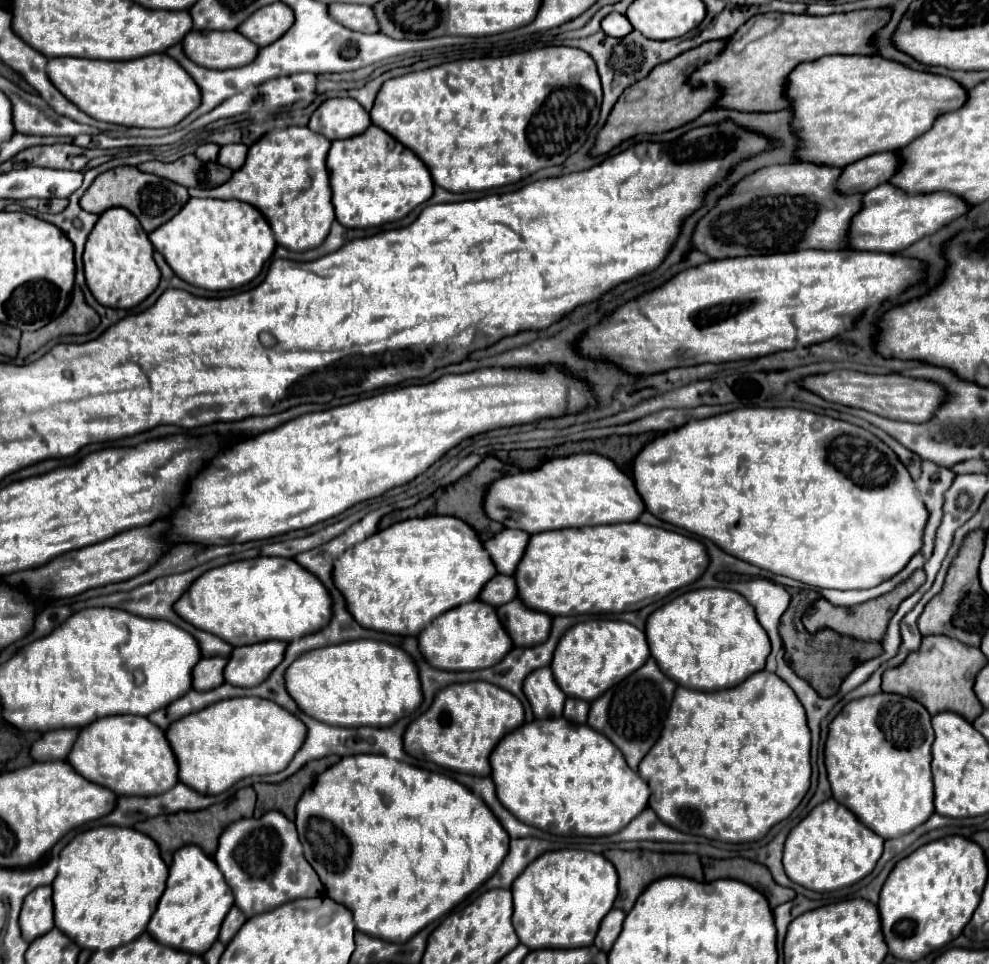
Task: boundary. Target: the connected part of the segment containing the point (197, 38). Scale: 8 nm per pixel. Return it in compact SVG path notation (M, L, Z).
M191 31L183 39L185 53L191 61L209 69L231 69L249 65L259 53L259 47L241 33L211 33Z

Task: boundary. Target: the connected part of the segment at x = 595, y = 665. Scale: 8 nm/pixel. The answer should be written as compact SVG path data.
M589 619L573 625L559 641L555 657L551 661L551 671L565 695L583 701L593 701L605 693L615 681L631 675L643 661L649 659L649 645L645 633L631 623L613 619Z

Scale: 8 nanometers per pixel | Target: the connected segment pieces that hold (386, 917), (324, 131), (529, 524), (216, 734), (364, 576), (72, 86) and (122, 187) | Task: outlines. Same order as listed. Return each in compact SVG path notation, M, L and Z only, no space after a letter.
M385 755L343 757L339 763L335 763L327 771L323 771L315 779L313 787L307 789L303 793L303 797L299 799L295 825L297 825L299 837L301 837L301 843L303 843L303 849L305 849L305 859L317 871L321 883L325 885L327 897L331 897L333 901L345 905L353 913L355 925L357 925L357 929L361 933L367 933L371 937L379 937L383 941L395 941L395 943L409 941L425 925L441 919L453 907L457 907L465 897L469 897L475 889L479 889L491 877L491 873L495 873L495 869L499 867L499 861L503 861L503 857L507 855L507 841L509 841L509 833L503 829L499 819L491 813L491 809L483 803L483 799L479 795L475 795L471 789L467 789L465 785L457 783L455 779L451 779L445 773L427 771L427 769L409 765L405 761L389 759Z
M327 99L311 117L309 121L309 129L315 133L325 135L329 141L335 139L347 139L347 137L355 137L359 133L363 133L367 127L371 125L371 117L369 113L355 101L355 99Z
M581 453L546 460L536 469L497 479L487 491L485 511L493 521L509 529L523 529L533 535L565 527L637 521L647 507L633 479L615 461L597 453Z
M237 697L213 703L197 713L175 721L167 739L179 757L179 777L199 793L219 795L237 781L251 775L271 775L287 767L287 761L303 743L303 723L273 701L259 697Z
M449 515L407 519L381 529L375 535L367 537L367 541L361 541L359 545L347 549L335 561L333 569L333 581L345 595L347 609L363 627L403 637L417 635L447 609L479 599L483 585L495 575L495 565L491 565L491 557L487 557L487 549L483 549L483 543L475 529L463 519Z
M167 53L147 55L131 61L93 61L75 57L49 59L49 79L79 109L99 121L139 127L165 125L175 127L193 109L199 107L201 93L191 75Z
M115 167L111 171L101 173L93 181L93 185L81 197L81 207L85 211L97 213L97 215L107 211L109 207L125 207L139 219L143 229L147 233L151 233L157 227L161 227L163 223L171 221L185 207L187 201L189 201L189 193L183 185L177 185L177 183L157 177L157 175L143 173L137 167Z

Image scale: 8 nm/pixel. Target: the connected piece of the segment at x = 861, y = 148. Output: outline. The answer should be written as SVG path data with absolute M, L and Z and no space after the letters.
M859 55L821 57L819 61L797 65L789 77L787 97L793 101L791 107L795 111L795 127L801 137L799 159L817 165L845 167L873 153L903 149L915 137L931 129L937 117L963 107L969 93L961 83L951 77L915 71L903 63L885 59L881 55Z

